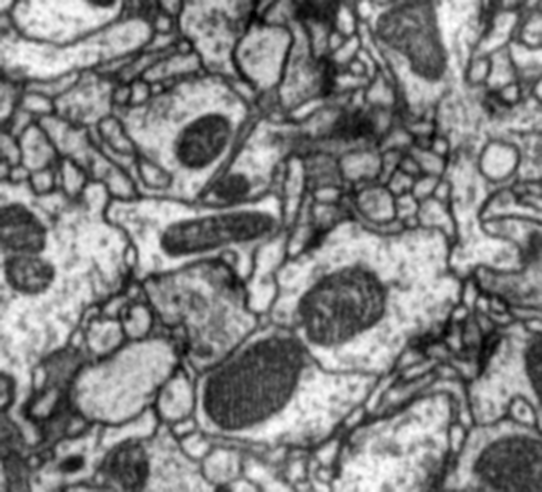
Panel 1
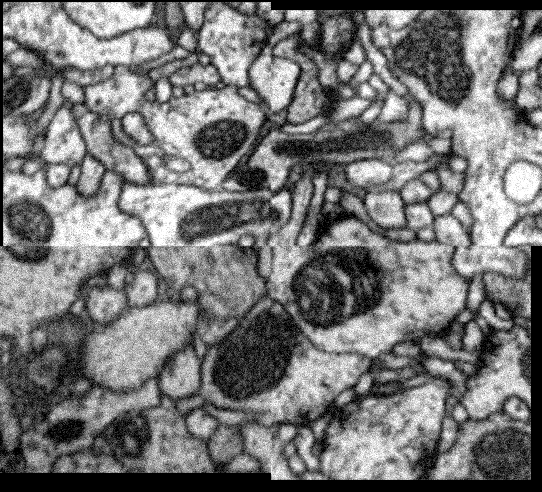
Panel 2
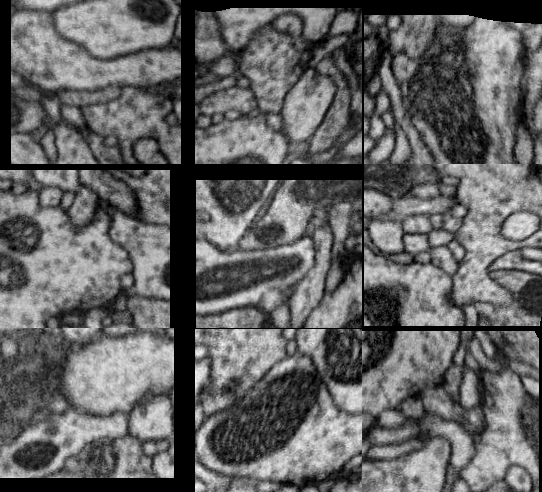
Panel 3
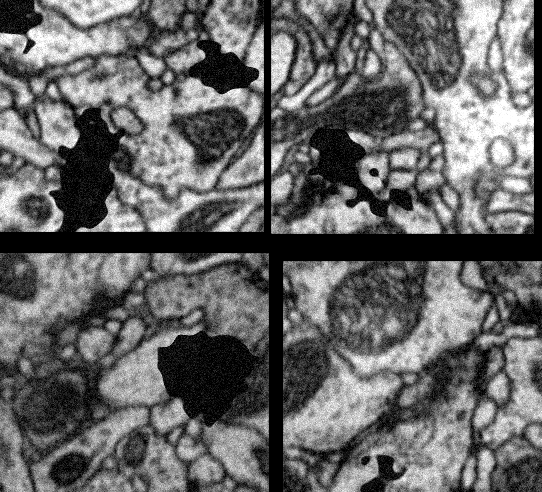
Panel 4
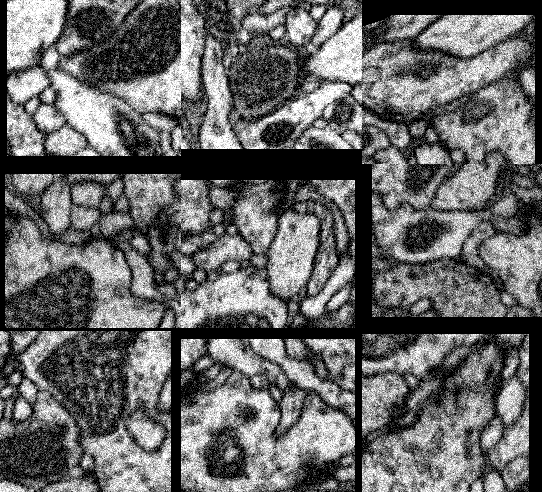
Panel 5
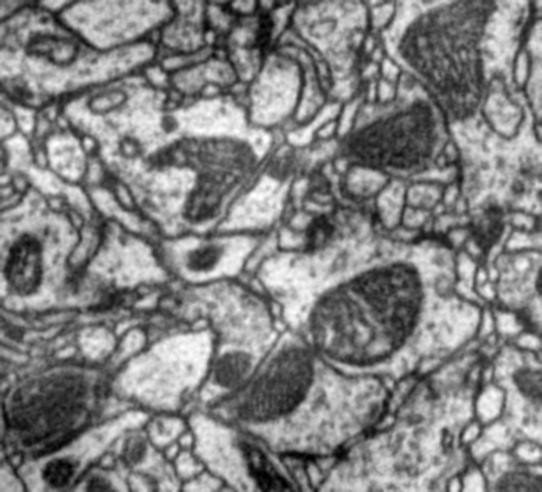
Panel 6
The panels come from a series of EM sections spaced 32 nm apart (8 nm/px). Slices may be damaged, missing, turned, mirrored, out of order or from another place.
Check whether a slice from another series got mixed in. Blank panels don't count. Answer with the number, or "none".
none

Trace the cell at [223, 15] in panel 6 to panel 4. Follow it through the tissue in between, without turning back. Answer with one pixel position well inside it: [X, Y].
[195, 2]

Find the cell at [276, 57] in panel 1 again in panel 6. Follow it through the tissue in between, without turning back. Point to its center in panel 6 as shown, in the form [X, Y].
[274, 94]

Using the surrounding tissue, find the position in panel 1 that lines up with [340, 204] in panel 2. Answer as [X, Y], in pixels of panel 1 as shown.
[333, 204]

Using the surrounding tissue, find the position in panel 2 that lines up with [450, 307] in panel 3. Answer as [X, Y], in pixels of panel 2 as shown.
[452, 271]

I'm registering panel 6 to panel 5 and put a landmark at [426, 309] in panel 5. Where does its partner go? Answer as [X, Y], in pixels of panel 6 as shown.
[202, 328]

